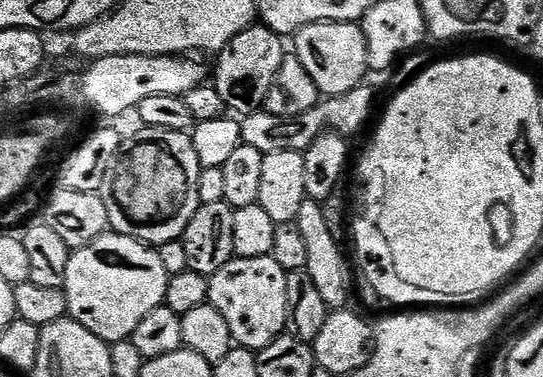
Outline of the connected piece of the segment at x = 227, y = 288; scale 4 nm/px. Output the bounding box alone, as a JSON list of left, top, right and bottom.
[208,256,288,354]

